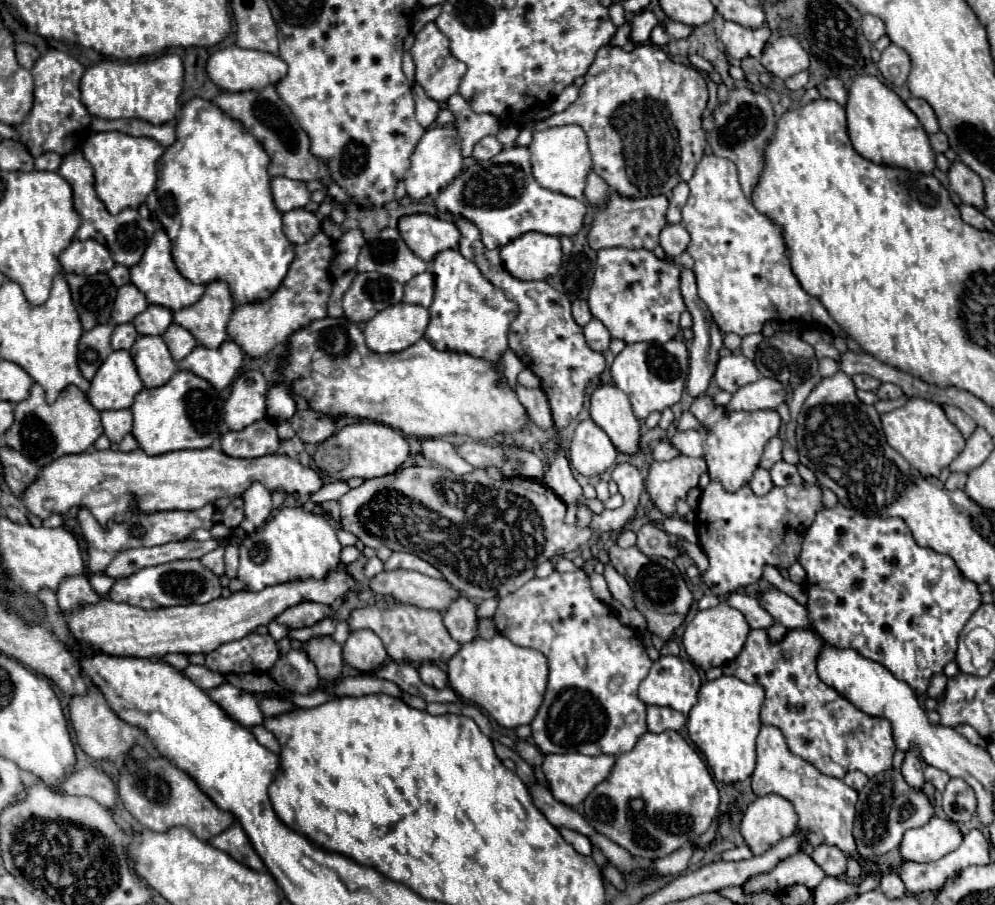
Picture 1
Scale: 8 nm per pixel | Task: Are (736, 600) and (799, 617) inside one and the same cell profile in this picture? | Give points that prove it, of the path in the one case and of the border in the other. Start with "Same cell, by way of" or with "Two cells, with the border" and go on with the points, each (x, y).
Two cells, with the border (757, 596), (761, 607), (775, 621)

